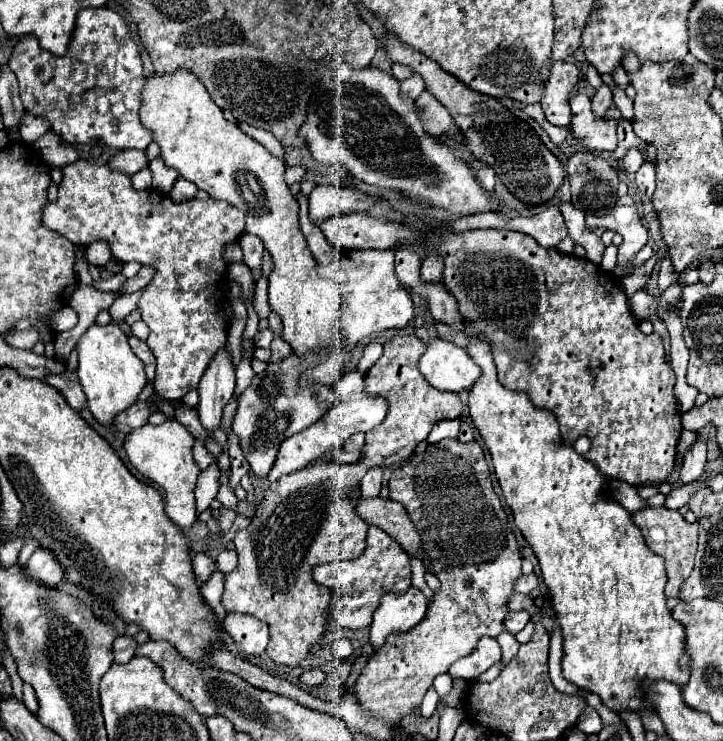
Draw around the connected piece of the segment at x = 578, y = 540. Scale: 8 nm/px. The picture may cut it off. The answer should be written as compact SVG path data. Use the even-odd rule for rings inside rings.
M461 317L461 331L467 335L469 339L469 347L467 347L467 353L473 357L473 361L483 369L483 375L479 377L479 381L473 385L473 389L469 391L469 413L471 413L471 419L473 419L473 425L477 427L477 431L481 433L489 453L491 453L491 459L493 459L493 467L495 467L495 477L501 485L501 491L503 491L503 497L507 501L507 505L511 507L513 511L513 521L517 525L517 529L523 533L523 537L527 539L527 543L531 545L533 553L537 555L539 559L539 567L541 567L541 577L549 589L549 595L551 599L555 601L555 613L557 613L557 619L559 619L559 625L561 625L561 631L563 631L563 661L561 661L561 667L563 667L563 677L571 683L575 683L577 687L581 689L587 689L591 693L597 693L603 703L613 709L613 711L621 711L621 709L629 709L629 711L637 711L645 701L645 687L639 687L639 685L649 685L653 683L655 679L667 679L667 681L673 681L677 685L683 685L687 679L689 679L689 655L685 653L685 631L683 631L683 625L679 621L675 621L671 617L671 611L667 609L665 605L665 595L663 595L663 589L665 589L665 583L667 583L667 575L665 575L665 565L663 565L663 557L655 555L653 551L647 549L645 541L643 541L643 535L641 531L637 529L637 525L633 523L633 517L631 513L607 491L607 485L609 485L609 477L605 477L597 465L585 461L583 455L575 453L575 449L571 445L565 445L561 441L561 435L559 435L559 429L557 429L557 421L553 421L553 417L549 413L545 413L545 409L537 409L531 401L529 401L529 395L527 393L517 393L517 391L509 391L505 389L499 379L497 379L497 367L493 363L493 353L491 353L491 347L485 343L485 339L481 339L479 335L471 335L467 333L467 329L473 327L471 321L463 319Z

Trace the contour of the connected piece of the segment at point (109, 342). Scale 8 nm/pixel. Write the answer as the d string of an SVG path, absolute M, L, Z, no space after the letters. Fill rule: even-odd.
M93 323L77 341L77 355L79 355L79 367L77 377L83 385L83 391L89 401L89 409L103 425L111 425L113 417L131 407L137 395L143 391L147 377L143 371L143 363L135 357L127 343L127 335L119 329L119 325L97 325Z

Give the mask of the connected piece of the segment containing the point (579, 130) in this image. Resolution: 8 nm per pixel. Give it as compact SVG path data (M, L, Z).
M573 95L571 97L571 131L575 139L583 141L593 151L615 151L617 147L617 125L615 119L593 119L591 113L591 101L585 95Z

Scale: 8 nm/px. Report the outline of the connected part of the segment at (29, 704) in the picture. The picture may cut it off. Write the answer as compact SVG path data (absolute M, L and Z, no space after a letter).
M25 683L25 687L23 687L23 703L25 703L25 707L27 707L31 713L37 713L37 697L35 697L33 687L27 685L27 683Z

